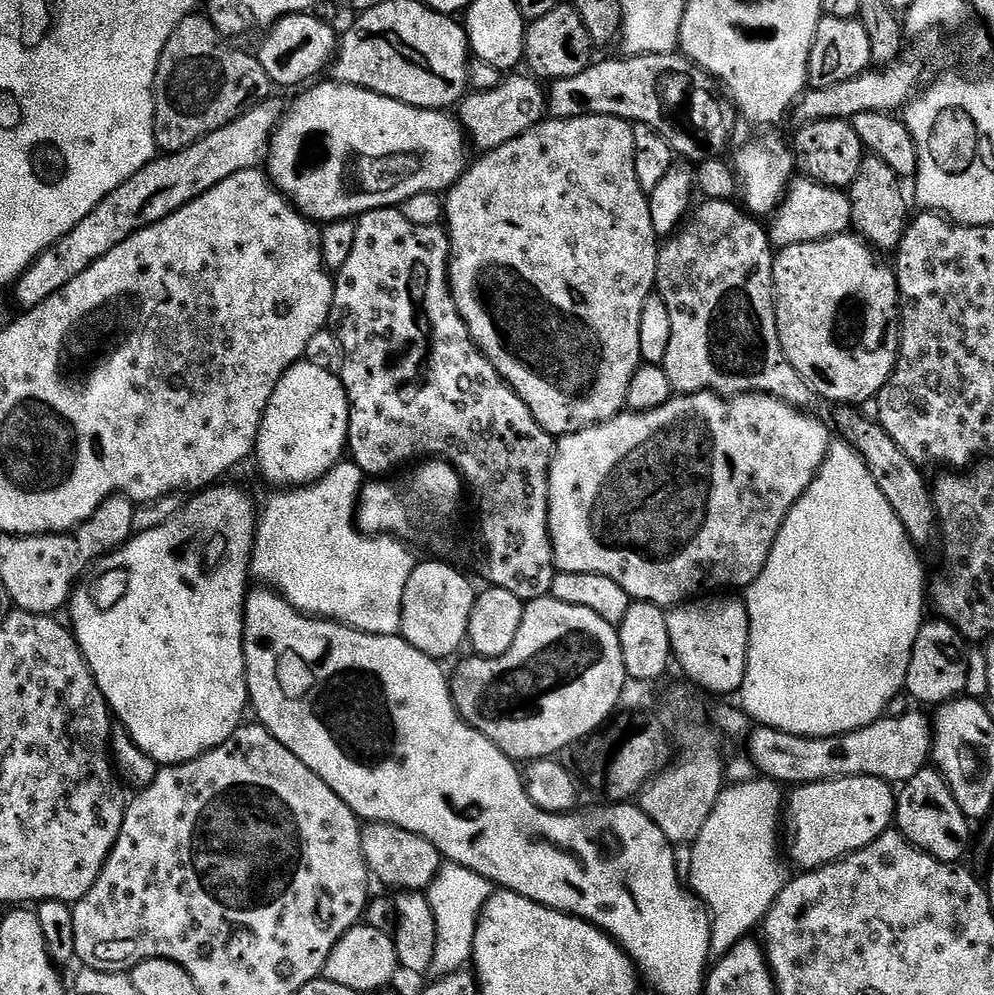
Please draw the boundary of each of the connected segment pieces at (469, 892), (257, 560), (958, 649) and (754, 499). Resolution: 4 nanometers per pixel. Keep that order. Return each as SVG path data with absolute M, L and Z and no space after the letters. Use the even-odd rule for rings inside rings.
M441 863L434 882L426 889L430 910L434 910L434 926L438 934L438 942L434 942L432 963L432 972L436 976L445 976L469 967L478 918L493 891L492 881L482 878L482 874L474 874L474 870L466 870L466 866Z
M336 464L321 480L306 484L303 488L277 491L277 496L262 504L259 513L254 548L252 550L251 575L257 581L271 586L284 599L307 616L319 616L321 620L336 620L366 634L394 636L400 631L402 598L406 594L406 582L414 567L414 559L408 553L409 545L391 534L369 536L356 526L356 505L360 489L366 477L357 464Z
M932 618L925 622L918 630L918 638L914 638L914 650L910 654L910 670L906 674L904 683L907 695L912 695L920 704L939 706L947 704L949 700L963 697L968 688L968 648L963 636L953 624L947 620Z
M689 392L687 394L673 395L671 400L667 400L662 406L658 406L654 410L646 410L645 412L625 410L619 416L610 418L606 422L583 428L569 436L559 437L552 449L552 461L550 462L550 474L548 475L548 529L550 530L550 542L554 550L557 569L561 572L593 572L594 574L602 574L606 578L614 578L614 582L618 582L618 586L622 586L622 590L626 590L626 594L631 596L633 601L645 600L665 610L699 597L703 593L700 592L703 588L712 588L708 590L736 590L732 588L746 590L754 582L754 578L758 578L758 574L762 574L762 566L766 566L766 558L770 558L770 550L774 546L774 542L778 538L778 534L782 530L790 510L796 505L798 498L802 498L802 494L810 486L810 482L814 482L814 478L819 474L819 468L827 456L830 443L830 437L828 437L829 425L825 424L820 420L815 420L812 414L807 411L790 406L778 398L767 396L761 392L751 392L745 396L730 397L717 396L714 392Z

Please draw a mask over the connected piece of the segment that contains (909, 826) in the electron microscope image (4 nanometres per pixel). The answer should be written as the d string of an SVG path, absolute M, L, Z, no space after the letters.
M935 767L924 768L914 778L910 778L899 789L896 797L896 815L894 817L895 827L901 836L905 836L909 844L922 849L926 854L938 858L947 864L955 864L963 861L963 856L968 852L968 843L972 840L973 825L962 814L958 802L954 802L954 794L946 782L946 778L941 772L937 772Z

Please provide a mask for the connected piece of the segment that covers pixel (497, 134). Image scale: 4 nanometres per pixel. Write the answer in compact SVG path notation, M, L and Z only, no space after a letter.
M508 74L494 90L469 91L458 105L460 127L477 153L483 154L526 134L535 124L545 119L548 111L548 94L545 85L531 74Z

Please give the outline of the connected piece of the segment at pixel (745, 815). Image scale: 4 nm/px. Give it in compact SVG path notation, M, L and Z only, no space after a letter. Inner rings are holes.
M740 754L740 756L734 757L733 760L732 760L732 757L731 757L731 759L729 759L727 761L727 764L726 764L726 776L727 776L727 779L729 781L731 781L731 783L729 783L727 785L727 787L725 787L724 791L720 793L720 797L718 798L718 802L714 802L714 810L710 810L710 818L706 818L706 826L702 826L702 831L700 833L698 833L698 838L695 840L695 842L693 844L690 845L690 847L680 846L680 847L676 848L676 869L678 870L678 874L681 876L681 878L686 878L687 887L690 889L692 895L697 896L700 899L700 901L704 904L704 907L707 908L707 910L708 910L708 916L712 919L712 925L710 926L710 948L709 948L709 950L711 952L711 955L713 957L716 957L716 958L724 956L740 940L749 939L749 937L751 937L753 935L753 933L755 933L755 932L752 932L752 931L754 931L755 928L756 928L756 931L757 931L757 929L759 929L761 927L761 925L763 925L764 915L770 910L770 906L774 906L774 902L778 898L778 894L782 891L783 888L785 888L788 885L788 882L789 882L789 879L790 879L790 871L788 872L789 865L786 863L786 860L785 860L786 865L784 865L784 860L783 860L782 857L780 857L780 840L779 840L778 837L776 837L776 831L778 831L779 828L780 828L780 824L779 824L779 820L780 820L780 792L782 792L782 788L781 788L781 785L777 784L775 780L769 780L767 778L755 778L756 780L748 780L748 779L751 778L751 776L755 777L756 775L757 775L756 767L753 766L751 760L748 759L747 755Z

